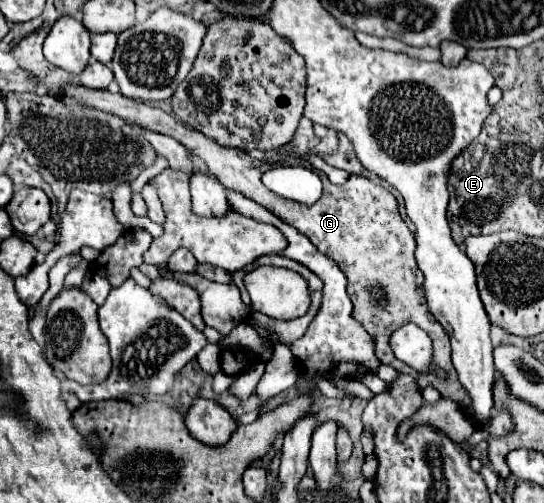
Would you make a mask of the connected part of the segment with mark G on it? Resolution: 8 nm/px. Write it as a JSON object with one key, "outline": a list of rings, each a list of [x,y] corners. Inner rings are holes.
{"outline":[[[68,85],[64,89],[64,95],[70,99],[76,99],[80,105],[118,115],[126,123],[134,121],[146,129],[172,135],[182,145],[186,145],[194,155],[198,155],[198,159],[202,159],[202,163],[218,177],[218,181],[224,187],[234,189],[234,191],[254,199],[256,203],[260,203],[266,209],[272,209],[272,213],[282,217],[282,221],[294,225],[300,233],[310,237],[310,241],[318,247],[318,251],[324,253],[326,257],[330,257],[338,265],[338,269],[342,269],[342,273],[348,277],[348,295],[350,295],[350,301],[354,303],[352,315],[354,315],[354,319],[360,321],[360,325],[366,327],[366,333],[374,339],[376,355],[380,357],[380,361],[394,367],[399,372],[408,373],[421,390],[424,390],[428,385],[435,386],[444,397],[452,397],[454,401],[458,401],[462,405],[462,411],[474,421],[472,411],[470,411],[470,399],[464,393],[464,389],[456,377],[456,371],[452,367],[452,361],[450,361],[448,335],[442,329],[442,325],[436,321],[436,317],[428,311],[426,301],[422,299],[424,273],[418,269],[418,263],[414,259],[414,251],[416,251],[414,233],[402,221],[402,217],[398,213],[396,197],[390,191],[386,191],[382,185],[378,185],[362,175],[350,175],[346,179],[346,183],[334,185],[328,181],[328,177],[324,173],[318,171],[318,175],[324,183],[324,193],[314,205],[304,205],[304,203],[298,203],[292,199],[284,199],[284,197],[276,195],[274,191],[270,191],[268,187],[264,187],[264,183],[260,181],[260,173],[264,173],[268,169],[266,161],[258,161],[242,149],[222,147],[214,139],[206,137],[204,133],[200,133],[196,129],[186,127],[176,117],[164,113],[158,107],[148,107],[142,101],[126,99],[120,93],[88,89],[82,85],[76,85],[76,87]],[[406,323],[416,323],[420,329],[424,329],[430,335],[432,349],[434,349],[434,363],[446,371],[445,381],[440,381],[432,373],[419,375],[413,368],[394,357],[388,341],[390,341],[392,333]]]}

